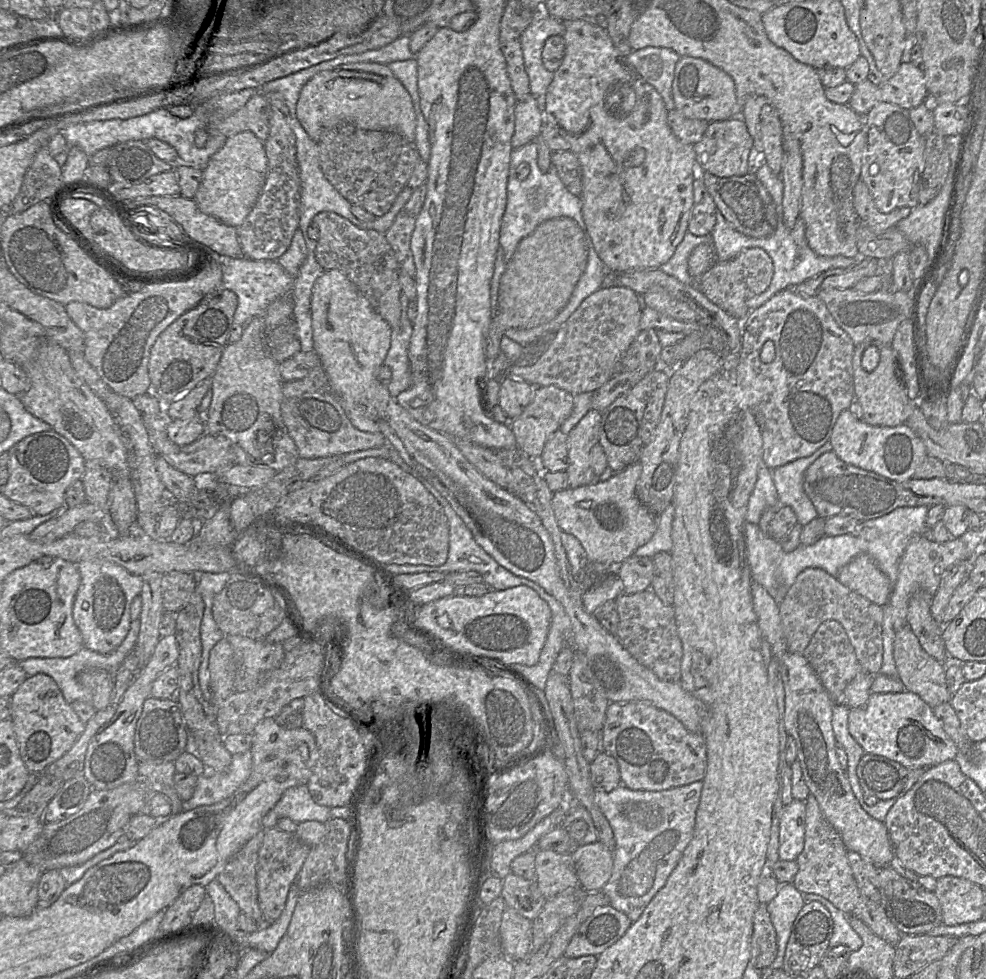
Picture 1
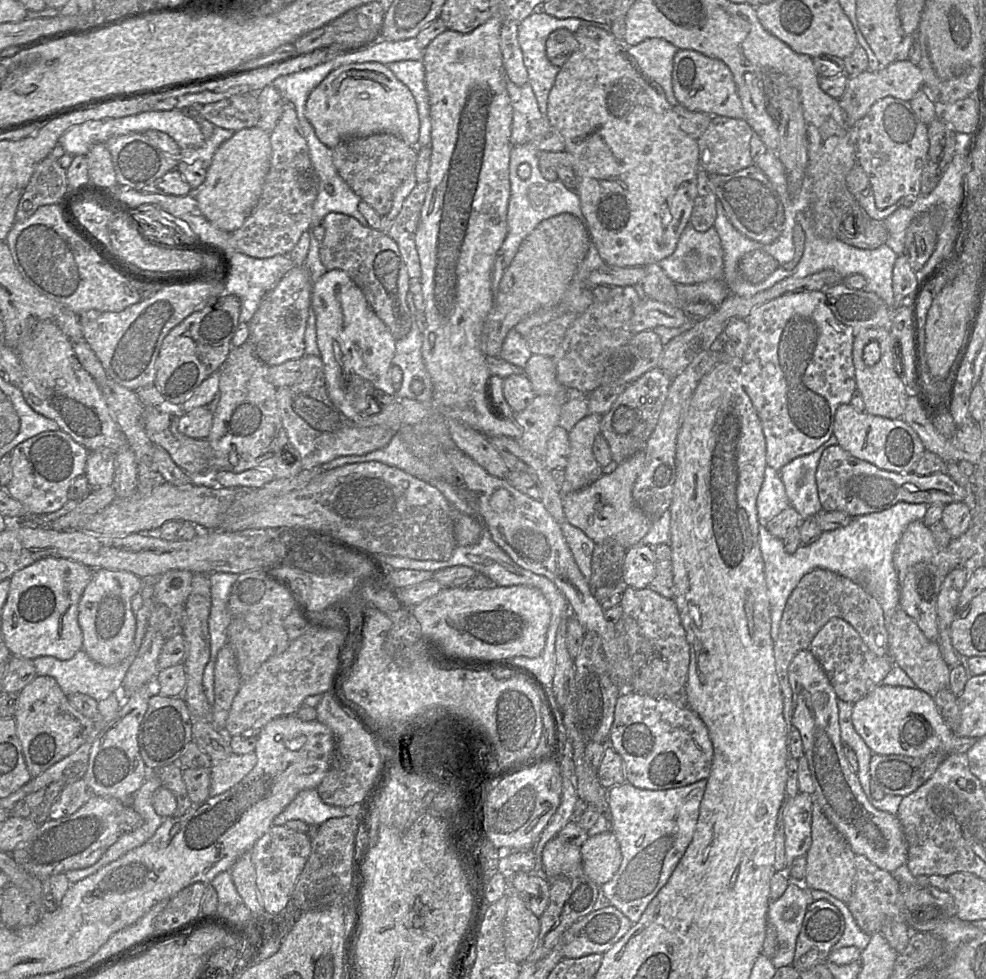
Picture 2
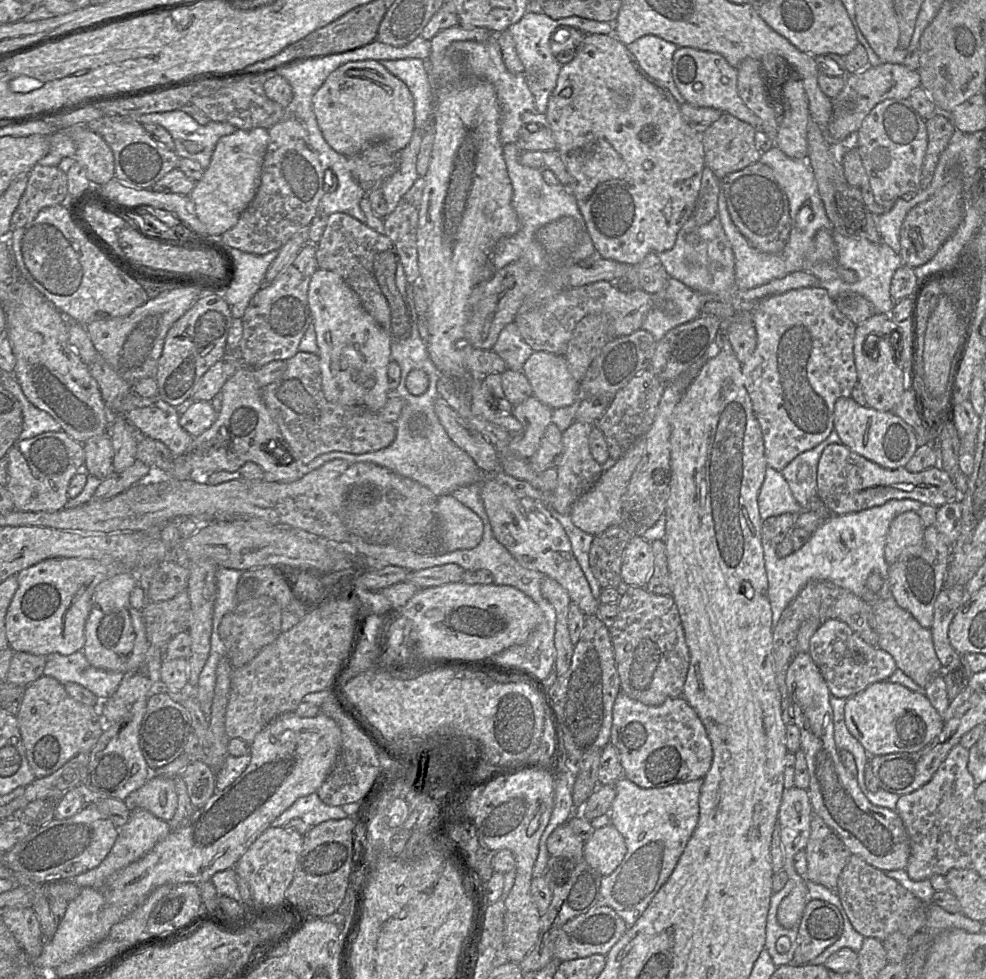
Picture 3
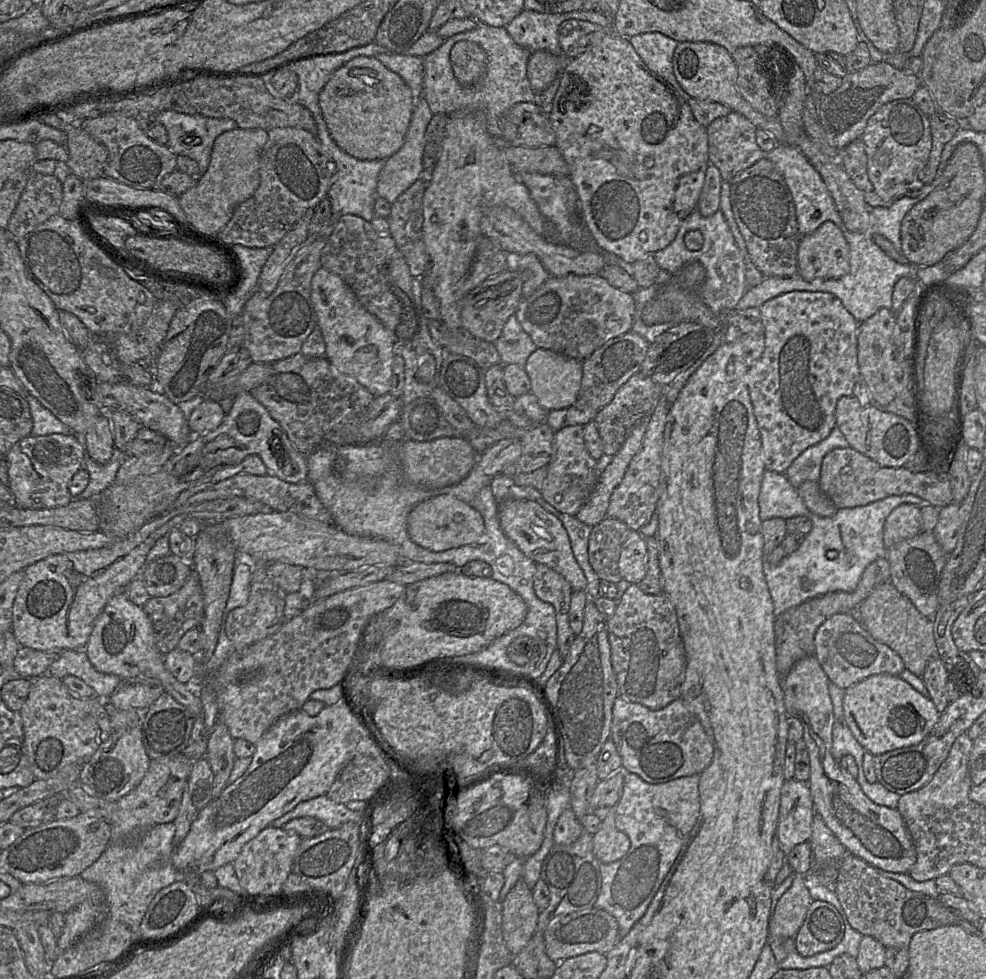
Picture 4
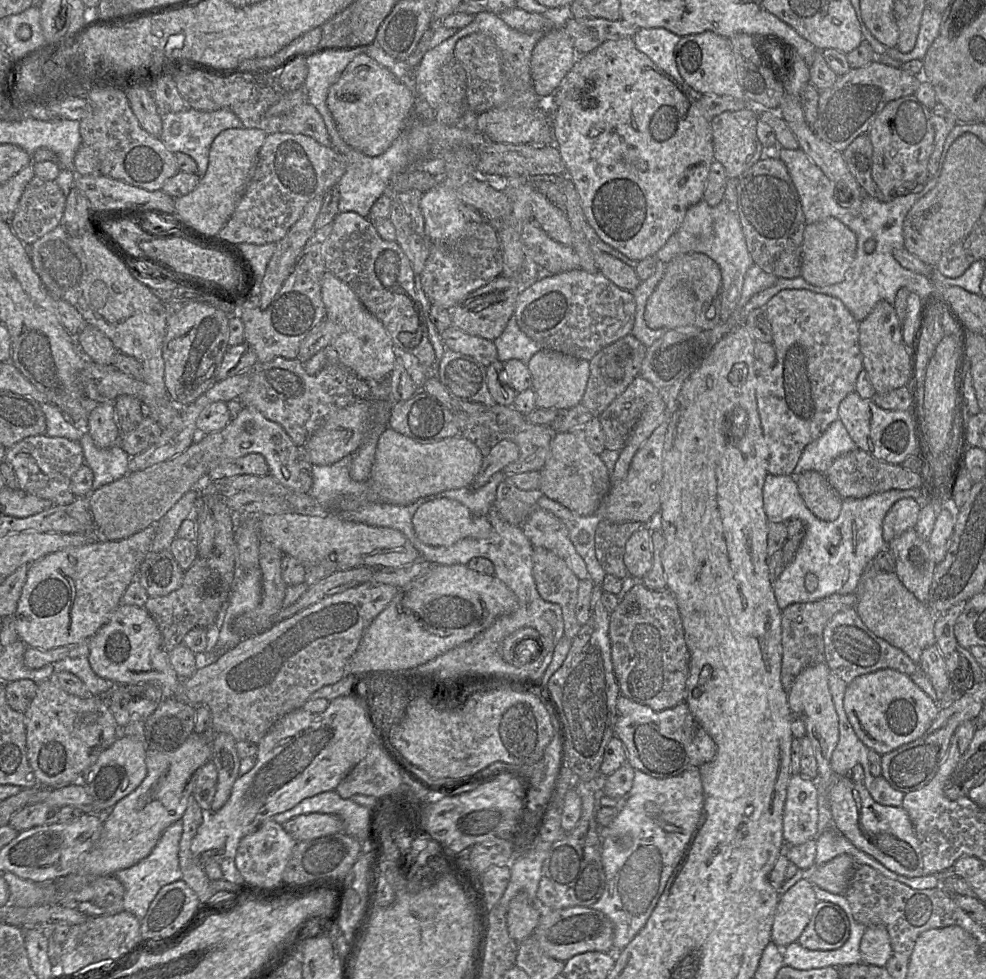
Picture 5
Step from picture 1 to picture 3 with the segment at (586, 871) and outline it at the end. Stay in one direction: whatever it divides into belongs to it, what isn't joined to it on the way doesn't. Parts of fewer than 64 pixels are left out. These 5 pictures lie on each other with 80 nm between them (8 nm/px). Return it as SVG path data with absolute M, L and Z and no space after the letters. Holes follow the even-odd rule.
M609 823L596 829L584 842L583 858L601 876L610 875L622 862L627 848L615 826Z

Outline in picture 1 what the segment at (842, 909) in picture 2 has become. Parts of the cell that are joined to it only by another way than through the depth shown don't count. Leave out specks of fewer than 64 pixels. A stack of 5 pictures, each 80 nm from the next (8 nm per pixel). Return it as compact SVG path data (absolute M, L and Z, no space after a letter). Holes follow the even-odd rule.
M802 893L804 903L818 901L827 908L833 920L833 933L829 942L829 948L838 945L848 946L852 951L857 951L862 947L861 937L853 930L849 924L849 916L835 907L829 900L817 894Z

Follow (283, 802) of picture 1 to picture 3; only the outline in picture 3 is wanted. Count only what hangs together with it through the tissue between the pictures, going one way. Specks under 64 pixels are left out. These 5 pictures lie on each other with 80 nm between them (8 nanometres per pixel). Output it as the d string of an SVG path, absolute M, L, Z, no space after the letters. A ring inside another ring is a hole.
M315 792L298 798L271 823L271 826L283 827L294 818L300 818L306 824L316 826L327 820L340 820L346 817L348 815L340 806L326 805Z

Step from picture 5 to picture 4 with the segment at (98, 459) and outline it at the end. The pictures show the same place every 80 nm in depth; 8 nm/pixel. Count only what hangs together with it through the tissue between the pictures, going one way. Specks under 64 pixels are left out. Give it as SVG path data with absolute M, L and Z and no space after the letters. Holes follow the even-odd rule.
M114 447L114 455L111 460L106 464L99 464L85 453L83 468L89 473L89 483L85 490L72 500L97 498L103 490L114 483L123 457L126 457L125 454L119 453Z

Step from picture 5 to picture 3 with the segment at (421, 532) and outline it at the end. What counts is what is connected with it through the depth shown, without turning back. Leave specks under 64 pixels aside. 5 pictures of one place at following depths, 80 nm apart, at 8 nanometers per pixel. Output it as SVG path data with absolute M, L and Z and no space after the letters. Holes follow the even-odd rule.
M451 494L438 497L437 515L443 553L472 549L480 543L481 518Z

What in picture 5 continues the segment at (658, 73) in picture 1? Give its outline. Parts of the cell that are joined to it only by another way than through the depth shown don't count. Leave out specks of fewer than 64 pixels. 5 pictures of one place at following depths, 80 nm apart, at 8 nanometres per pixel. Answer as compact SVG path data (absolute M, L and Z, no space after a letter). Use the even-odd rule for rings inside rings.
M639 29L632 37L636 48L647 55L655 65L672 76L680 84L684 80L679 74L676 58L675 47L681 37L664 29Z

